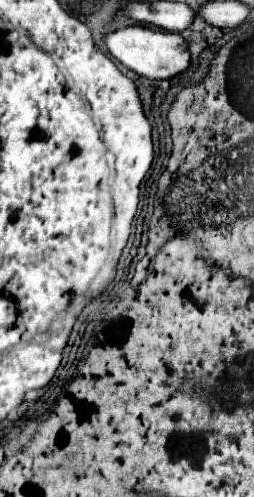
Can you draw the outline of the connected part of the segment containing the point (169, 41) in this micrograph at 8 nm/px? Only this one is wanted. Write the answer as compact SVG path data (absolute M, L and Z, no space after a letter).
M133 25L109 33L103 37L103 43L105 43L105 51L113 55L121 65L147 79L171 79L173 75L185 71L191 59L187 51L187 43L179 33L161 33L141 25Z

